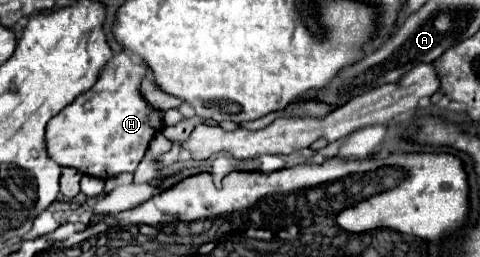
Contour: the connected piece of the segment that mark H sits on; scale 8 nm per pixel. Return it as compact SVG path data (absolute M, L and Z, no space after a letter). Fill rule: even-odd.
M122 51L120 55L114 55L98 75L98 81L72 105L62 109L46 127L46 145L48 155L62 167L74 167L86 175L108 179L120 173L134 173L138 163L142 161L150 139L162 129L160 111L152 109L142 97L140 97L140 81L148 75L148 67L144 63L132 63L130 55Z

